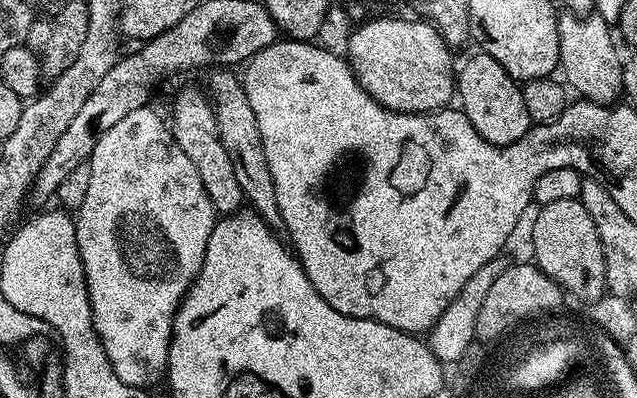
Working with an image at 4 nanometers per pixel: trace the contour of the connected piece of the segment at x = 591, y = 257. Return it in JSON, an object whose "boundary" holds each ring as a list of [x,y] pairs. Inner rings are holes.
{"boundary":[[[580,198],[551,201],[542,204],[533,223],[532,262],[547,273],[547,277],[561,286],[562,291],[582,299],[585,305],[592,305],[596,299],[606,294],[605,258],[599,233],[587,209],[583,208]]]}

